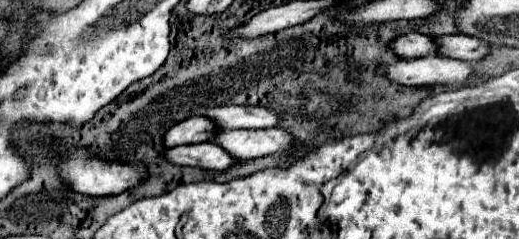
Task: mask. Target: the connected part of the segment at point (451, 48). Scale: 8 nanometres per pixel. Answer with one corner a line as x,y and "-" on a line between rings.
466,34
438,36
438,38
434,38
434,44
436,44
436,50
440,56
456,58
456,60
468,60
468,62
482,60
490,48
488,42
482,42
478,38
470,38

